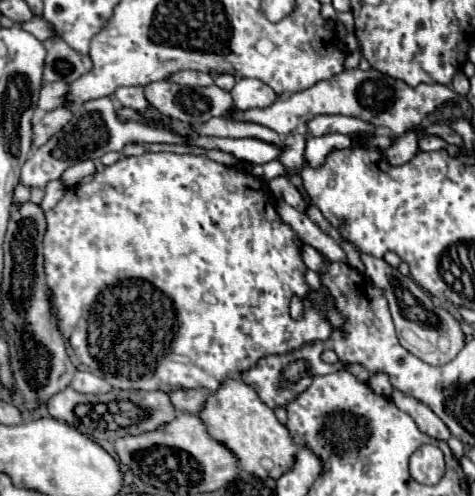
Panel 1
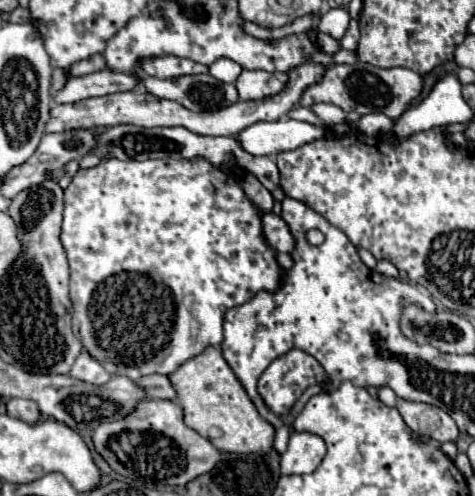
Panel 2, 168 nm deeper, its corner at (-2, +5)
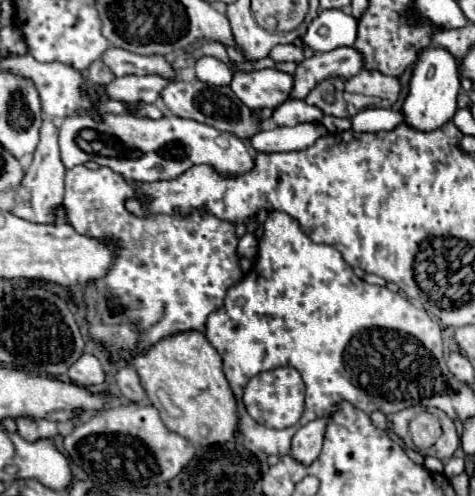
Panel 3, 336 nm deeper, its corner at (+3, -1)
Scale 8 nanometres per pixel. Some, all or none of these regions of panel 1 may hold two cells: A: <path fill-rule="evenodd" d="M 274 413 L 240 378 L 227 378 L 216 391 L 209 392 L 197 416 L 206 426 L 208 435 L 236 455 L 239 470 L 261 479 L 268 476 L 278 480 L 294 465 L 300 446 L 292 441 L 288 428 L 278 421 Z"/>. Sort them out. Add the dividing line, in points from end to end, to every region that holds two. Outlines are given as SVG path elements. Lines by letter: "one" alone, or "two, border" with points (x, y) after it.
A: one

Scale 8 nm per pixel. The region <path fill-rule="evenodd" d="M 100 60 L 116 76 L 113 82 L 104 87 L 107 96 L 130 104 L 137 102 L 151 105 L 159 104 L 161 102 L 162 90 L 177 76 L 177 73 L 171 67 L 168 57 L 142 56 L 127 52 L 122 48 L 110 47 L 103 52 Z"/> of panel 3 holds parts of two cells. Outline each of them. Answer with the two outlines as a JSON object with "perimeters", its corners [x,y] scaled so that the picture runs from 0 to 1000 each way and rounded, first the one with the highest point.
{"perimeters":[[[[232,95],[217,105],[211,121],[238,143],[244,155],[335,149],[356,159],[371,159],[373,153],[354,115],[299,113],[257,97]]],[[[286,149],[242,155],[238,165],[219,175],[223,190],[242,202],[267,208],[301,206],[303,210],[331,212],[339,206],[341,181],[360,167],[362,159],[335,149]]]]}

